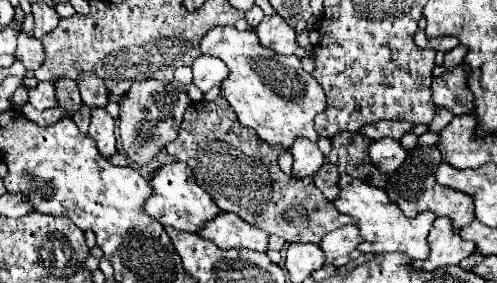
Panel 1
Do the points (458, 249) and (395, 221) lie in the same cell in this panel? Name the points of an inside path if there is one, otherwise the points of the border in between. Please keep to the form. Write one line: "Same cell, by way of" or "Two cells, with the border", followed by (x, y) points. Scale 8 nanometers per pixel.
Two cells, with the border (411, 260), (426, 260), (428, 258), (430, 248), (427, 236), (437, 216)

